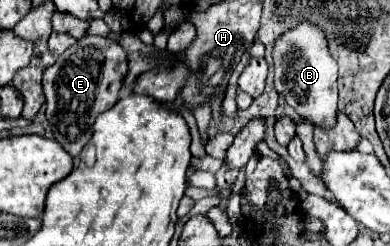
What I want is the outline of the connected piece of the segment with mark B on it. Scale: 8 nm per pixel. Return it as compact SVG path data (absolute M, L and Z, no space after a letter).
M302 22L292 32L280 36L274 48L274 84L280 96L294 108L294 112L312 122L316 128L330 130L336 126L338 114L338 66L328 52L324 32L312 26L310 22Z

